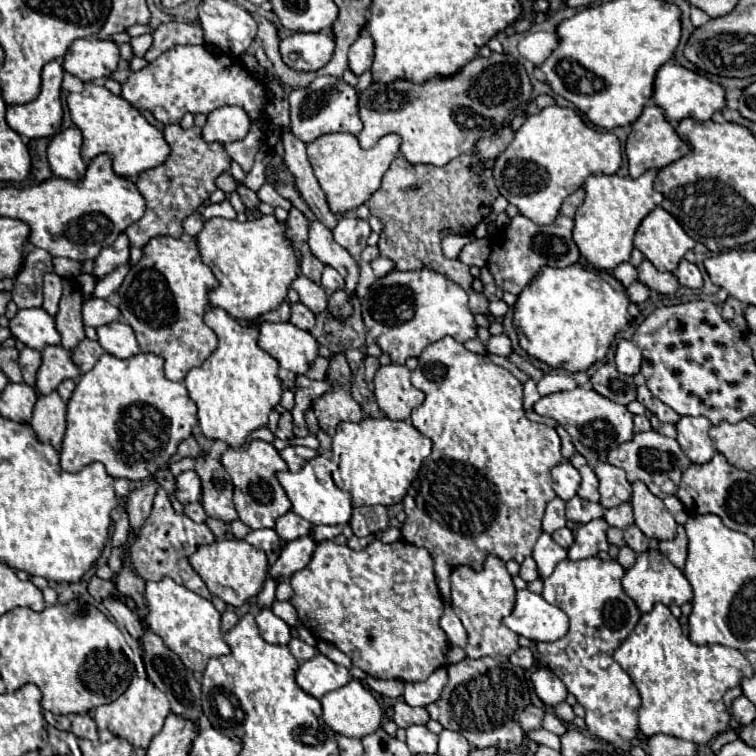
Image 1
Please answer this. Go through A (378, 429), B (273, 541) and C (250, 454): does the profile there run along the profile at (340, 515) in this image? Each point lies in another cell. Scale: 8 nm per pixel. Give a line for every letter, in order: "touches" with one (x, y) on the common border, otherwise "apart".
A: touches (336, 484)
B: apart
C: touches (283, 488)

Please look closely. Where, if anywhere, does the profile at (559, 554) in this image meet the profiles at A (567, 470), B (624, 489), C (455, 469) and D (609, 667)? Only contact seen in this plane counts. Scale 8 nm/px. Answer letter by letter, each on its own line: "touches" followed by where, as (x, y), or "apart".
A: apart
B: apart
C: touches (534, 543)
D: touches (554, 568)

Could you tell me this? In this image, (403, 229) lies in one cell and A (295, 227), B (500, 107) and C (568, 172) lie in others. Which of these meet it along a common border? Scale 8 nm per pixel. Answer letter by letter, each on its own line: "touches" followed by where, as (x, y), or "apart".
A: apart
B: touches (434, 164)
C: touches (495, 181)

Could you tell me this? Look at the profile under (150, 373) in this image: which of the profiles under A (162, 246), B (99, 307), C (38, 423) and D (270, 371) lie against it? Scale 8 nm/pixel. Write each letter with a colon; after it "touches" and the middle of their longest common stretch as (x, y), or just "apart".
A: touches (163, 366)
B: apart
C: touches (65, 426)
D: touches (192, 402)

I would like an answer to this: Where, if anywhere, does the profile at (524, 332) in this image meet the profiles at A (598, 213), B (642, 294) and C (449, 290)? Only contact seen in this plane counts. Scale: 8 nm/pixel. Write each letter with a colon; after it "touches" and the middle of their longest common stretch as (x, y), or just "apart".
A: touches (596, 268)
B: touches (628, 295)
C: apart

